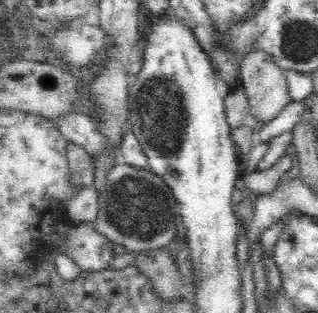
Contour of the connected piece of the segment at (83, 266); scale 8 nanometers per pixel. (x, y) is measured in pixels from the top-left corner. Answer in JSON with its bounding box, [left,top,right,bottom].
[60,223,114,270]

